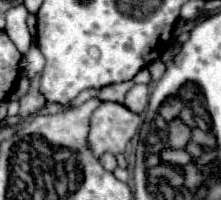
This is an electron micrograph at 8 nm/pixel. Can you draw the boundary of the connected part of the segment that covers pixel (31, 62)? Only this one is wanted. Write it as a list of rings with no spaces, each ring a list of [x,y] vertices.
[[[31,45],[29,51],[23,55],[23,63],[21,63],[21,73],[33,81],[41,71],[43,71],[43,65],[45,65],[45,57],[41,55],[41,51],[37,49],[37,45]]]

